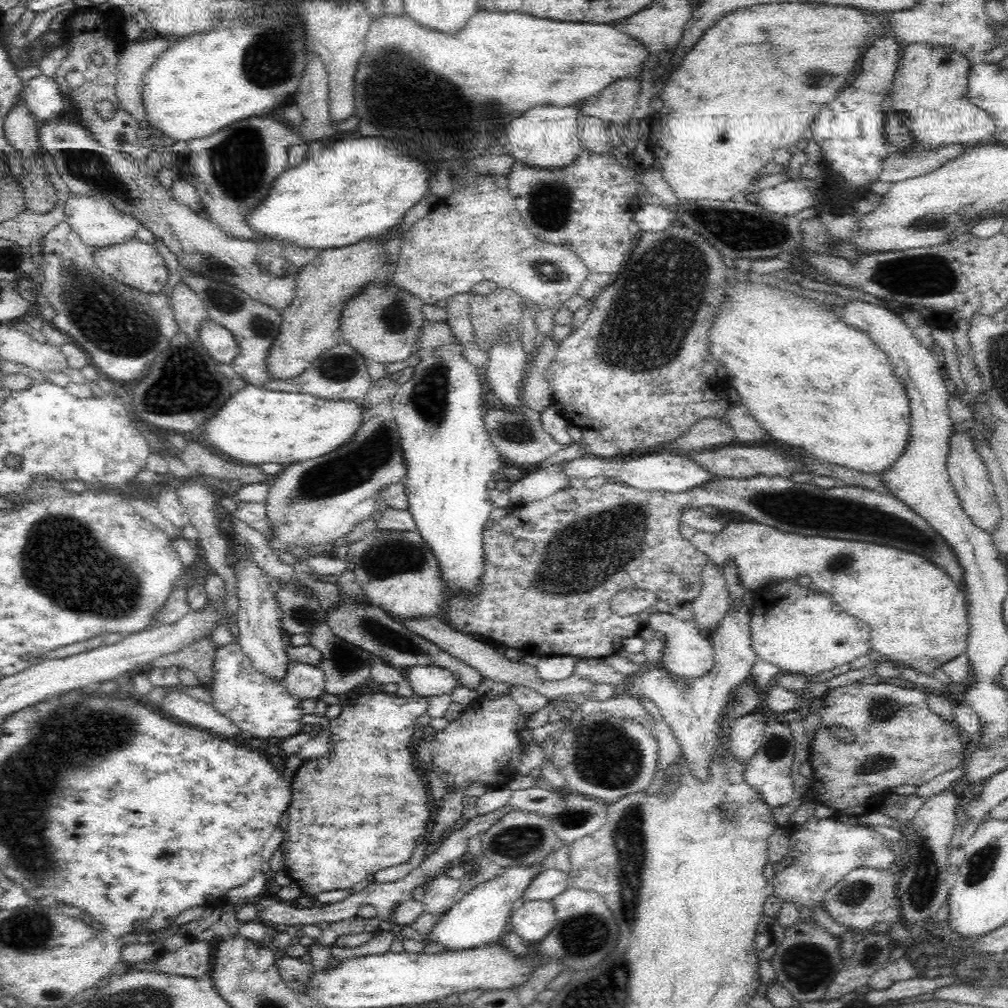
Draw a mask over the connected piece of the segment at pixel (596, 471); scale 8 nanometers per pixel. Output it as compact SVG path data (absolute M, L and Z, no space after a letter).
M670 453L649 454L628 461L617 461L613 458L605 459L591 455L581 456L580 458L566 461L561 470L563 470L569 481L570 478L588 480L588 478L594 478L594 476L603 476L607 482L624 483L646 492L684 492L685 490L699 487L705 482L710 482L710 480L714 480L714 477L716 477L715 474L698 466L696 462L687 456Z

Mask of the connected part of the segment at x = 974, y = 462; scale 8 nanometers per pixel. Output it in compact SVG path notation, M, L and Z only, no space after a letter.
M966 429L965 431L956 431L950 436L949 452L947 460L947 473L950 482L954 487L956 496L959 498L961 507L978 528L992 533L998 524L1000 524L1001 510L996 496L994 485L988 476L988 471L980 459L980 455L974 449L974 440L969 437L974 431Z

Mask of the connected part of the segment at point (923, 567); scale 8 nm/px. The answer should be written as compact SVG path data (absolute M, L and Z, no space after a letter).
M756 522L726 523L720 532L713 535L697 532L690 542L720 571L733 558L739 582L744 589L758 590L772 579L810 576L812 586L831 596L844 613L869 625L872 650L880 652L890 661L905 663L916 672L930 675L935 668L940 668L942 664L954 660L966 651L969 635L967 595L956 587L942 569L914 553L876 543L788 534Z

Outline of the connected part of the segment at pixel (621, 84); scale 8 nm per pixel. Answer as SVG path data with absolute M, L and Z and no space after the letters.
M630 76L622 78L610 84L610 88L603 88L595 95L582 100L577 106L580 114L608 122L628 120L640 94L640 82L636 80L638 78L630 78Z

